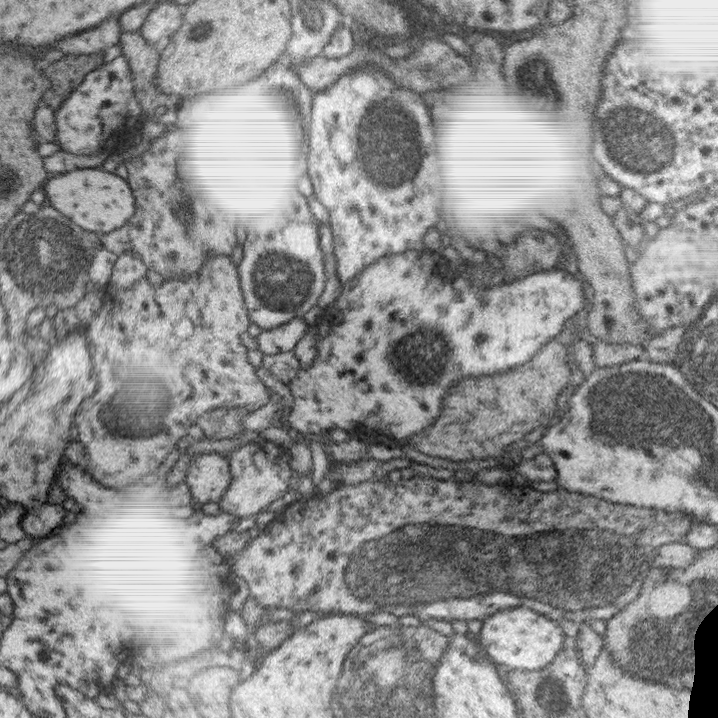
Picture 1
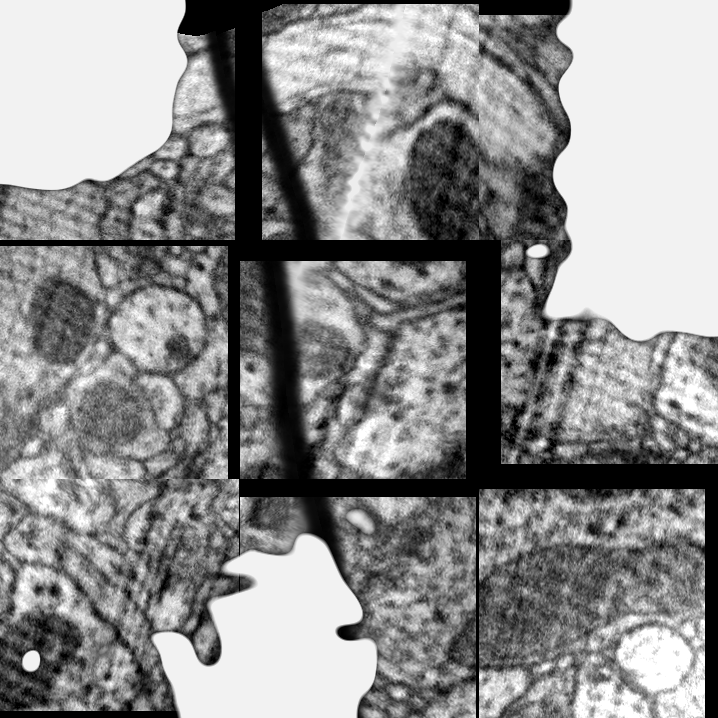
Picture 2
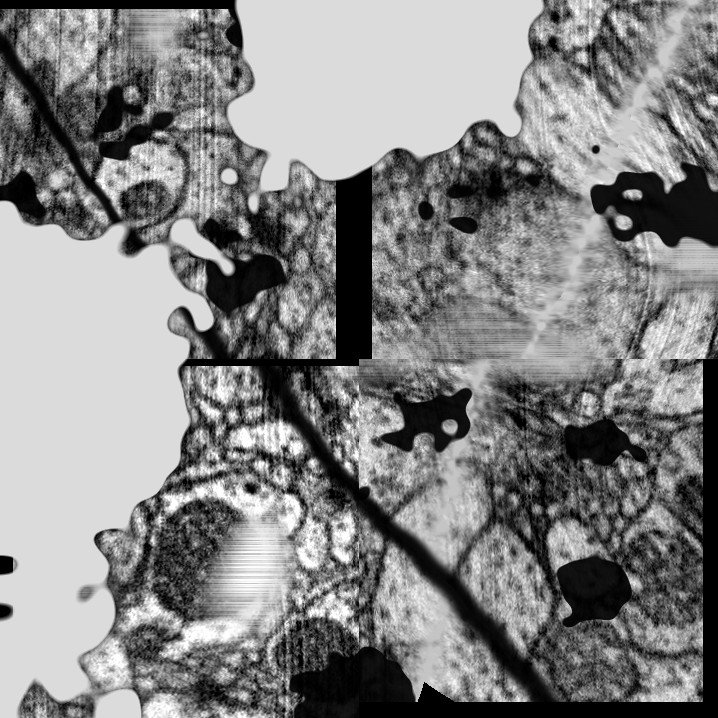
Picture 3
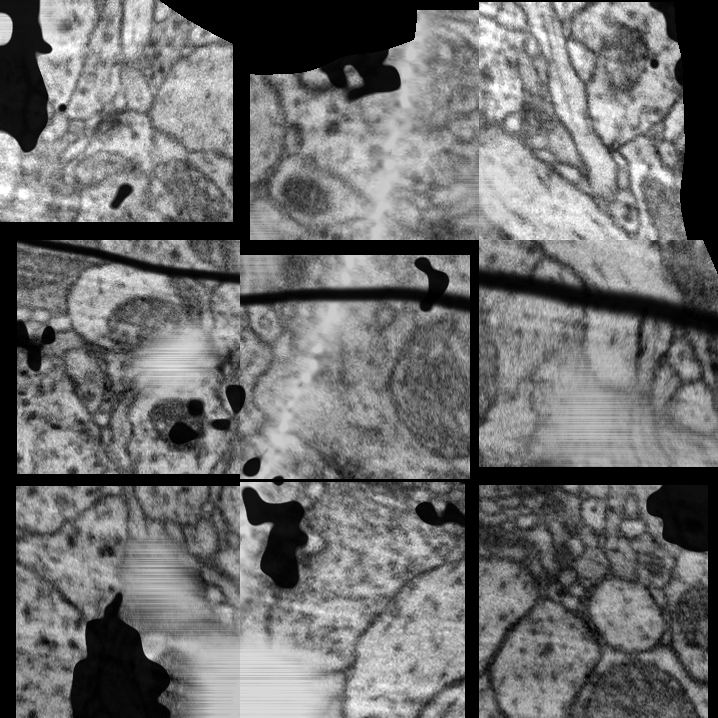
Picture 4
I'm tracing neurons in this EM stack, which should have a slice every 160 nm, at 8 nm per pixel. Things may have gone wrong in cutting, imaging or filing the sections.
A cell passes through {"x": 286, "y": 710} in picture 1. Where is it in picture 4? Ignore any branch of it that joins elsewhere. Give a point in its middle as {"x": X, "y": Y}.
{"x": 450, "y": 615}

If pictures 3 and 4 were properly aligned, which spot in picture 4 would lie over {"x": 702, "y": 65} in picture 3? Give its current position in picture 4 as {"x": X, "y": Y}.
{"x": 626, "y": 136}

